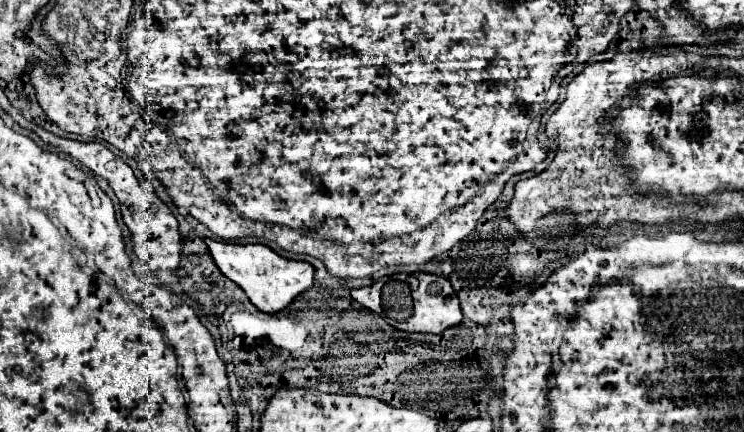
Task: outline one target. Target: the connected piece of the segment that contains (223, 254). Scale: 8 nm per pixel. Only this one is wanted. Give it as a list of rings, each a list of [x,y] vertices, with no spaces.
[[[205,240],[209,246],[209,252],[219,266],[219,270],[239,284],[249,300],[267,314],[281,312],[287,308],[301,292],[309,290],[315,282],[315,268],[309,262],[297,262],[297,260],[287,260],[273,252],[271,248],[263,244],[231,244],[231,242],[217,242],[217,240]]]

